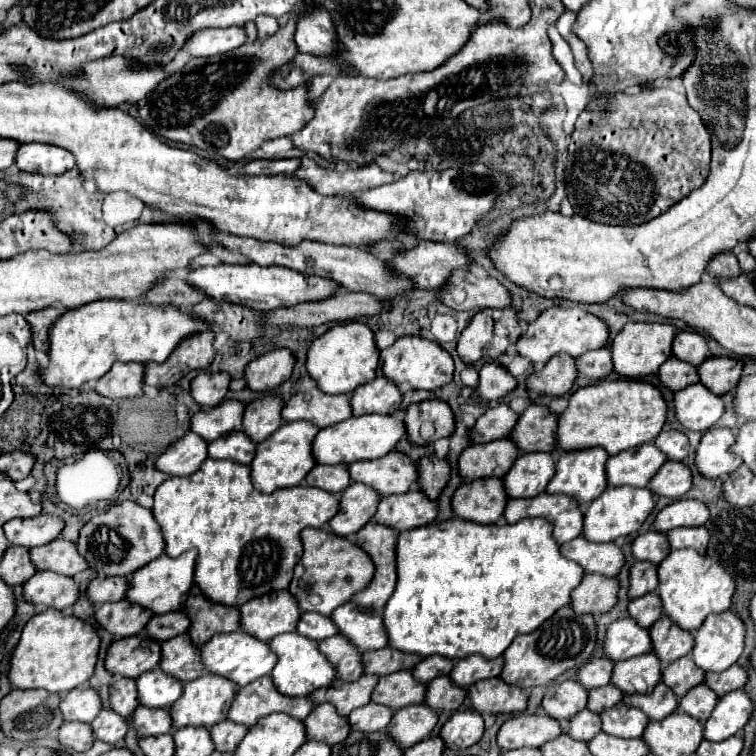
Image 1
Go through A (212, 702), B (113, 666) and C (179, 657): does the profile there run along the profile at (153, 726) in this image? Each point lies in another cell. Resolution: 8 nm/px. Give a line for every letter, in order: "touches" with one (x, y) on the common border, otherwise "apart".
A: touches (171, 717)
B: apart
C: apart

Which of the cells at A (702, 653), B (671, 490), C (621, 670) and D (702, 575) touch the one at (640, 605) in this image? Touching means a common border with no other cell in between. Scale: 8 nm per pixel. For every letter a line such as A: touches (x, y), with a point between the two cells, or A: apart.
A: apart
B: apart
C: apart
D: touches (660, 602)

